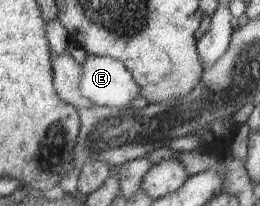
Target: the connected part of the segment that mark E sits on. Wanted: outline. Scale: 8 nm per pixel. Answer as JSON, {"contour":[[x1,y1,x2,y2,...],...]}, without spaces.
{"contour":[[86,54,79,69,79,91,95,105,118,109,140,95,132,73,115,59]]}

